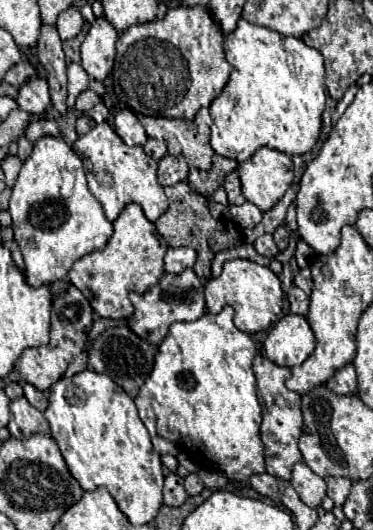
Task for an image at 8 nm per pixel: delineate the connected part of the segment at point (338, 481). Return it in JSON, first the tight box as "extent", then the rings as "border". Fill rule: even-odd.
{"extent":[326,476,352,506],"border":[[[328,476],[326,478],[326,484],[328,484],[328,496],[334,500],[336,506],[342,506],[350,494],[350,488],[352,488],[352,482],[350,478],[334,478],[334,476]]]}

